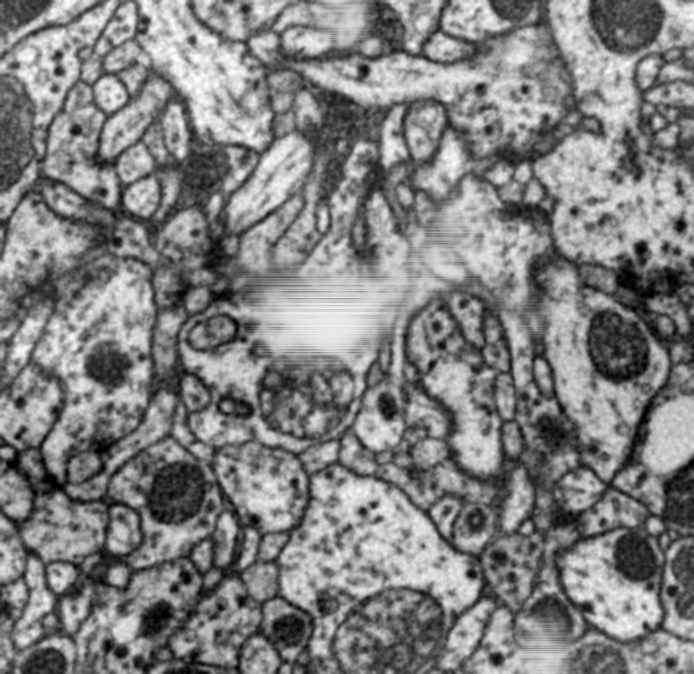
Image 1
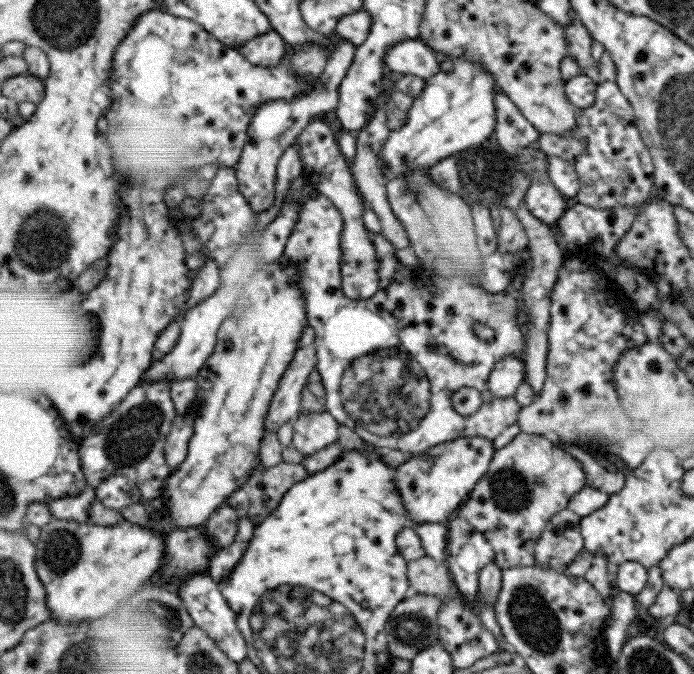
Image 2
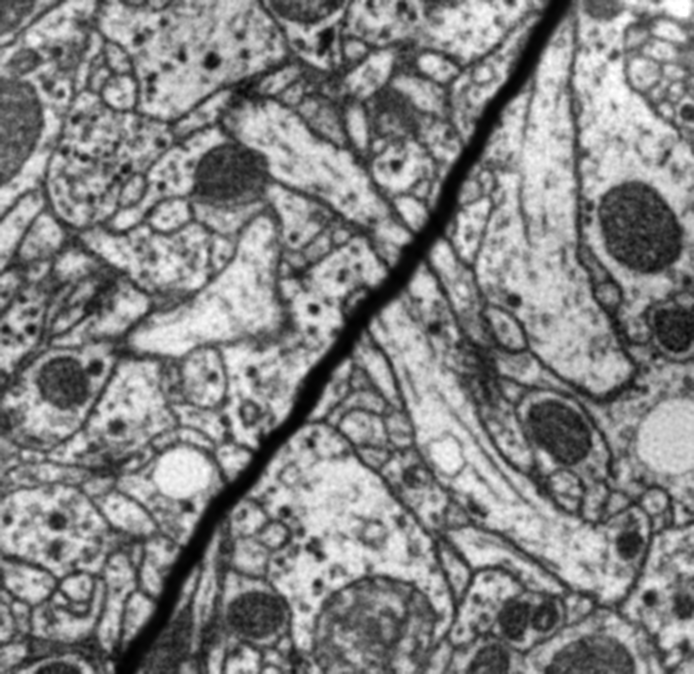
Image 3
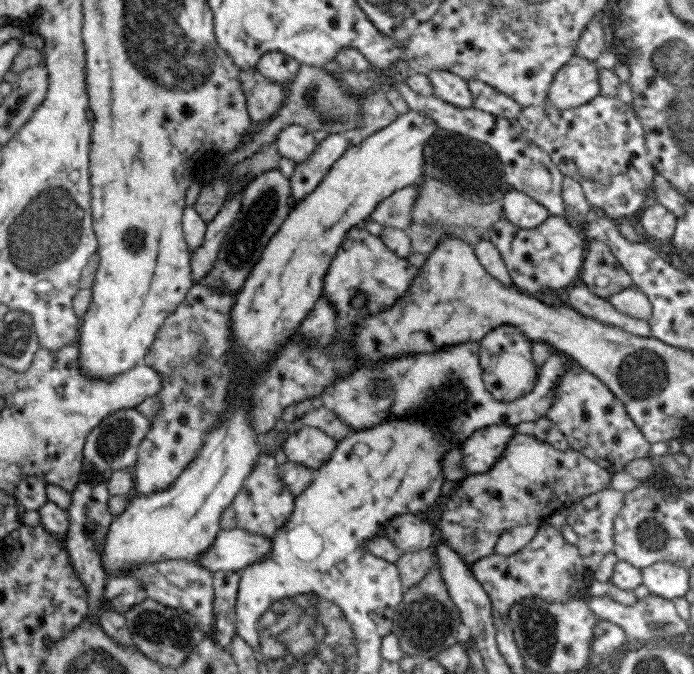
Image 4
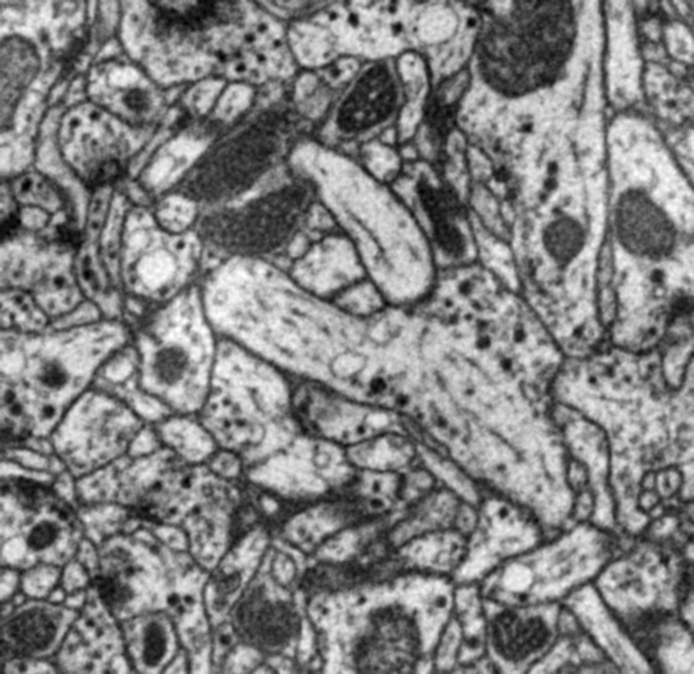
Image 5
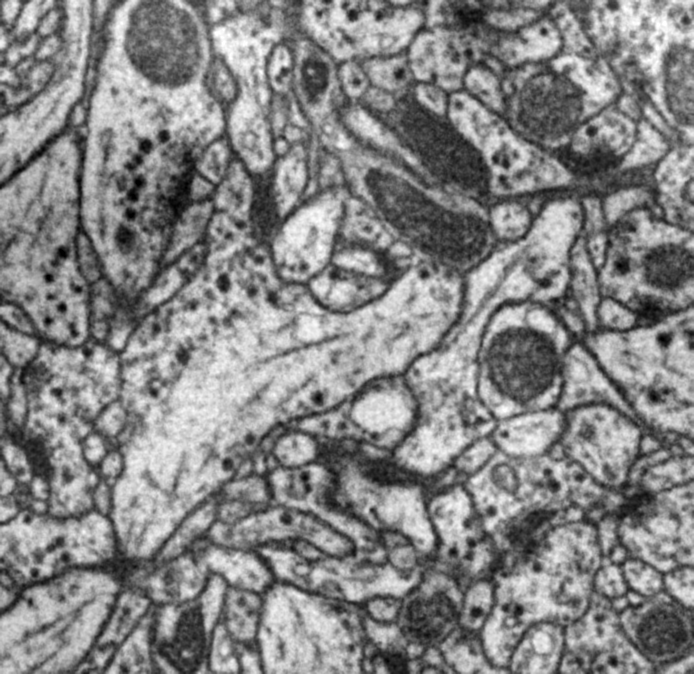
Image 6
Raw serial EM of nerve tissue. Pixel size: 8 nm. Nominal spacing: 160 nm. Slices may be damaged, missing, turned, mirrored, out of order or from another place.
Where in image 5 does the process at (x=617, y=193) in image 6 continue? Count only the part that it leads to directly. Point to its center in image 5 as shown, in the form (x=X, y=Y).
(x=34, y=189)

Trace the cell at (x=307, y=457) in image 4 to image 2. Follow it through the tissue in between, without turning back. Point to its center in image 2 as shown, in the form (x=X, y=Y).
(x=314, y=431)

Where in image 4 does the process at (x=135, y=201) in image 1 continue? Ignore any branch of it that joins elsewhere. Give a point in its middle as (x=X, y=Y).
(x=519, y=209)

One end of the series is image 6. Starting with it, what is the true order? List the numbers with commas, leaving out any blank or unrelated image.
6, 5, 4, 3, 2, 1

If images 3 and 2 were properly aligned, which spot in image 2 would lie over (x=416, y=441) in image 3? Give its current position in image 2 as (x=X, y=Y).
(x=262, y=451)

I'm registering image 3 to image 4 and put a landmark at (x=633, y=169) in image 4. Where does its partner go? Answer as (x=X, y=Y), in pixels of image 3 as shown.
(x=66, y=173)

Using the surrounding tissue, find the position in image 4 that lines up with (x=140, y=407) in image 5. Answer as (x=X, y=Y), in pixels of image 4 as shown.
(x=553, y=407)

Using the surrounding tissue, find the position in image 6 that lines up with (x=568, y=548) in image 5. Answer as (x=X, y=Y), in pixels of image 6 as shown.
(x=125, y=548)

